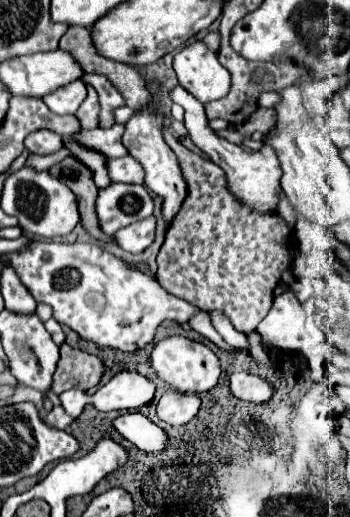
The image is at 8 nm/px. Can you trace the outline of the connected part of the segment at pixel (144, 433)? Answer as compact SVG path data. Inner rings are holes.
M128 413L122 415L114 421L114 427L118 429L120 435L124 435L130 443L134 443L142 451L158 453L164 451L166 447L166 431L152 423L146 415L142 413ZM130 431L130 435L128 435Z

